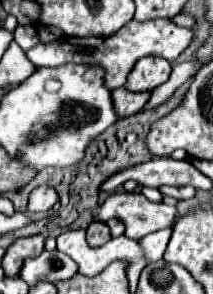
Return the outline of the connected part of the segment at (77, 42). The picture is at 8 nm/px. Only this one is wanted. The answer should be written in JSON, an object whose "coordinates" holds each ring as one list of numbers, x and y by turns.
{"coordinates":[[131,19,117,33,113,33,109,37,63,35,51,43,39,43,39,45,31,47,27,51,27,57,37,67,61,67,67,63,97,65,97,67,105,69,105,75,103,75,105,87,113,91,117,87,123,87,125,77,127,77,129,69,133,69,137,59,157,55,157,57,165,57,167,61,173,61,191,43,191,37,193,37,193,33,189,29,175,25,171,19,147,19,147,21]]}

